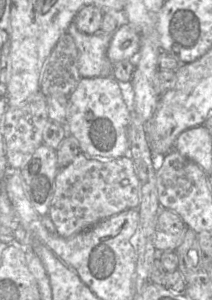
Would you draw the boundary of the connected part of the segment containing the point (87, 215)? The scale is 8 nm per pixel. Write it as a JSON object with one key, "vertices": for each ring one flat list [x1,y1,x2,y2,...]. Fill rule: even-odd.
{"vertices":[[79,153,66,167,59,169,55,177,54,192,47,215,52,220,55,233,70,238,98,222,130,208,140,205,140,181,134,163,129,154,114,159,91,158]]}

